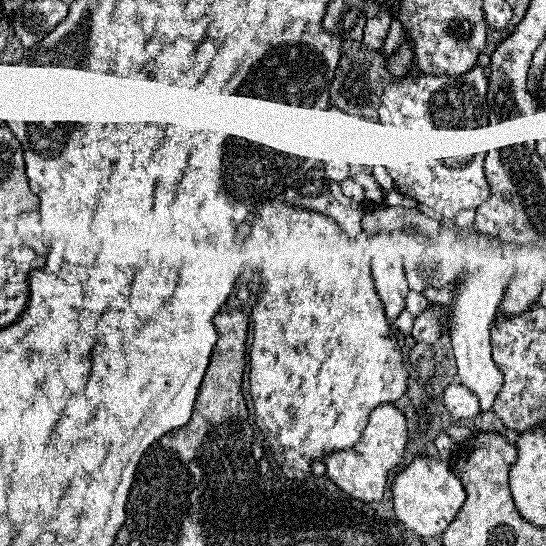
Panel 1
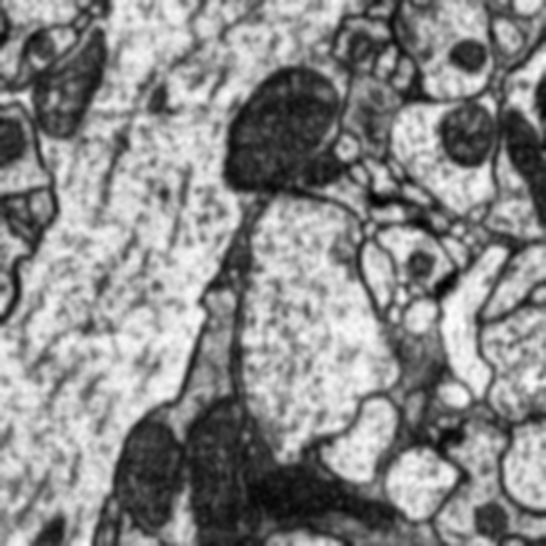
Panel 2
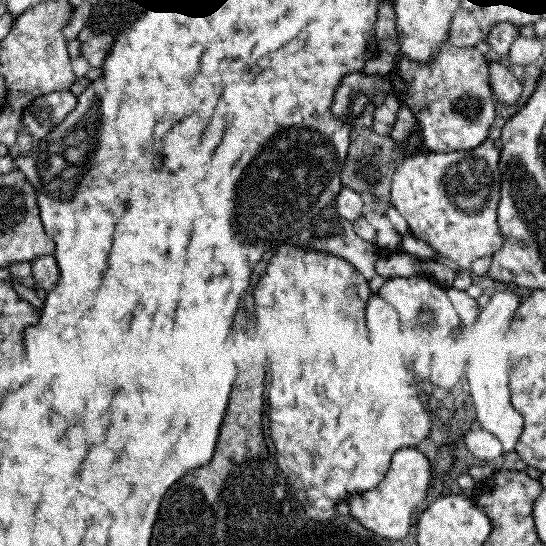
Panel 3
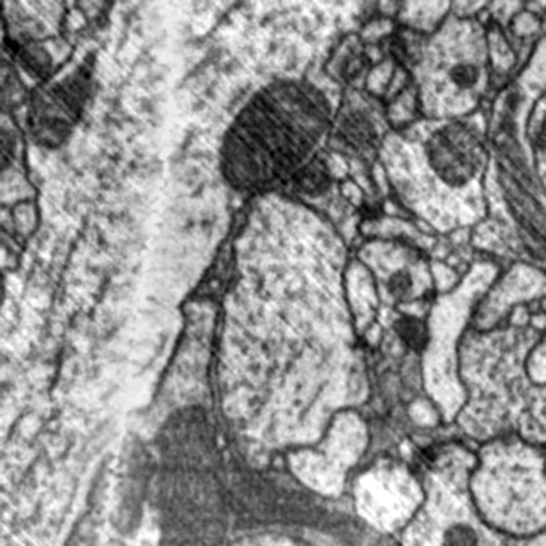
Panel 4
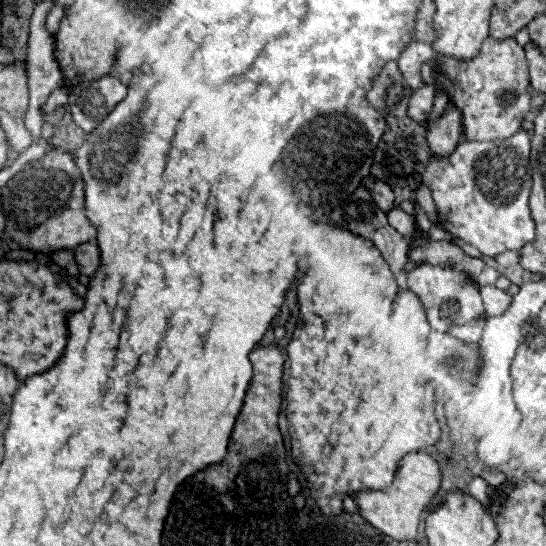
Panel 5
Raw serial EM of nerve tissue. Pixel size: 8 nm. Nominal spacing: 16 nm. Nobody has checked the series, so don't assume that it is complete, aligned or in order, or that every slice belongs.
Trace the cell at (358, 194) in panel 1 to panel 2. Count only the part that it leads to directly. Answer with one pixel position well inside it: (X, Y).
(357, 172)

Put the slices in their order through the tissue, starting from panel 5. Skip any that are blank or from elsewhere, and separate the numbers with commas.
5, 4, 1, 3, 2

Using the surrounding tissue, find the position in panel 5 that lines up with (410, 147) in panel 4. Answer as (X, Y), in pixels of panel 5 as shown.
(455, 172)

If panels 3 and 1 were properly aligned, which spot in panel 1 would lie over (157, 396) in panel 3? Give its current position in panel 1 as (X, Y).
(138, 350)

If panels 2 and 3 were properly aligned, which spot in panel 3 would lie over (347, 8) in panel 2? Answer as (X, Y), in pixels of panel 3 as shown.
(344, 64)

